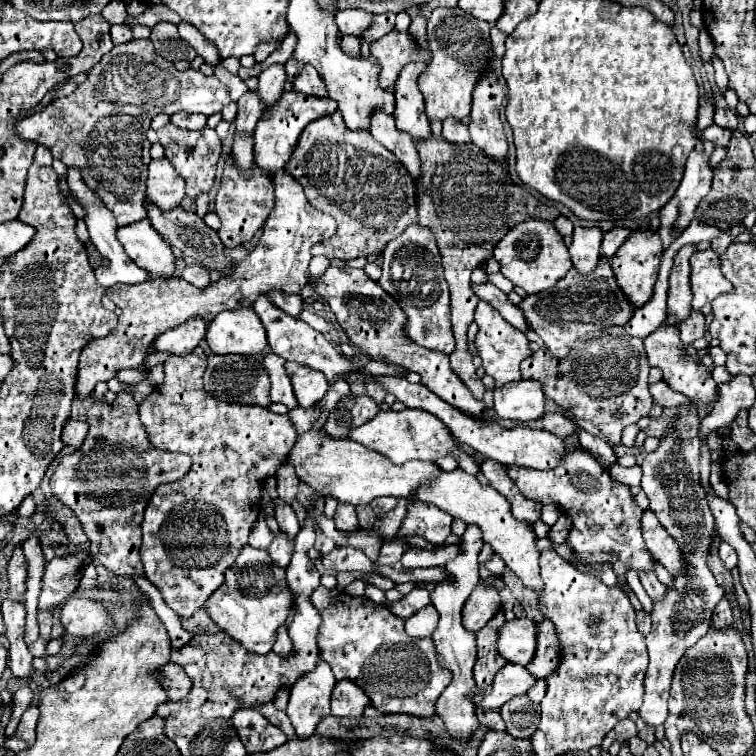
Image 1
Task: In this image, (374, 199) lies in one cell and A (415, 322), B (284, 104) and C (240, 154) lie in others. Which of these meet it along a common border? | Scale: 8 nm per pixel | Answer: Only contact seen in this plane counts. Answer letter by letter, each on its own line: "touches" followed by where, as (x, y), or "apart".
A: touches (397, 235)
B: touches (302, 131)
C: apart

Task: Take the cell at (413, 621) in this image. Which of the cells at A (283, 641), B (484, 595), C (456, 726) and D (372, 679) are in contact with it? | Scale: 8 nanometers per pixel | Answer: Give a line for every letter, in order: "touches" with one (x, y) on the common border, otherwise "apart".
A: apart
B: apart
C: touches (437, 618)
D: touches (411, 636)

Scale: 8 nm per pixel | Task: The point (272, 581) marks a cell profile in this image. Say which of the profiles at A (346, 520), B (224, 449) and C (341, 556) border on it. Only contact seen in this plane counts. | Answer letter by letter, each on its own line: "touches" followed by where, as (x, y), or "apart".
A: apart
B: touches (224, 575)
C: apart

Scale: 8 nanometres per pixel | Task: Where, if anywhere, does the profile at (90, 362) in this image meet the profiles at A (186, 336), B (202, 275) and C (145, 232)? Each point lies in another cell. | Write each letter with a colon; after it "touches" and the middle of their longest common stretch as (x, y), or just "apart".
A: touches (180, 324)
B: touches (194, 285)
C: touches (165, 277)

